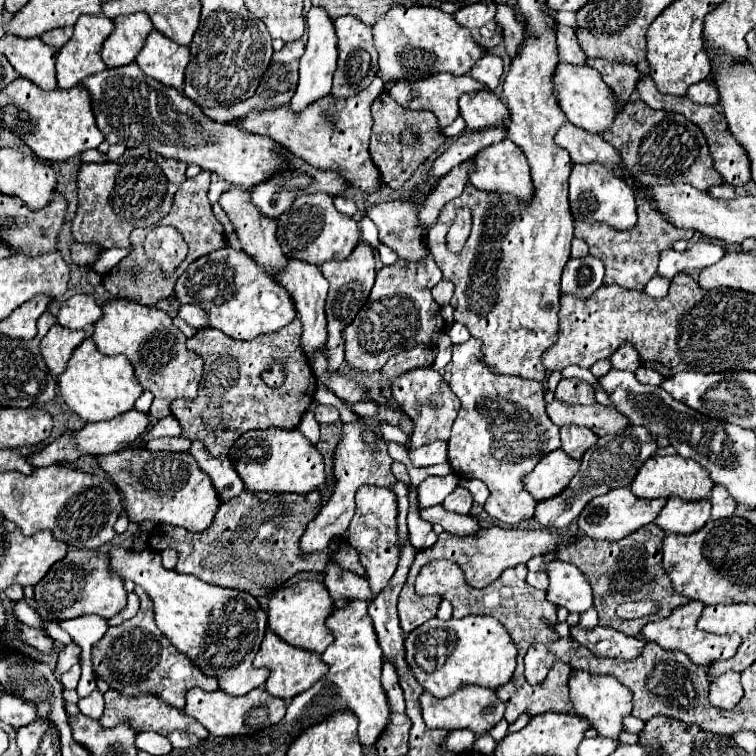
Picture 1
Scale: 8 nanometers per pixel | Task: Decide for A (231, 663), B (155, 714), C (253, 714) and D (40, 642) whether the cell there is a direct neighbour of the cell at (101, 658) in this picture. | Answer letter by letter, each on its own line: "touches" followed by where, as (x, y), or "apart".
A: touches (170, 641)
B: touches (147, 693)
C: touches (197, 687)
D: apart

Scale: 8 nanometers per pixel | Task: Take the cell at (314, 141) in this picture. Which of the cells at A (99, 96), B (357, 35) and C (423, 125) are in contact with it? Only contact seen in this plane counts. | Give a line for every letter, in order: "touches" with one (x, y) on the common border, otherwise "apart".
A: touches (293, 153)
B: touches (354, 93)
C: touches (370, 137)

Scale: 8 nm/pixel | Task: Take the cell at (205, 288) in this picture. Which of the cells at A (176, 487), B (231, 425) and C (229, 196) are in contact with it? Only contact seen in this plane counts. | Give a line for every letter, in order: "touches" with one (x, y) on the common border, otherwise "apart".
A: apart
B: touches (255, 336)
C: touches (256, 261)

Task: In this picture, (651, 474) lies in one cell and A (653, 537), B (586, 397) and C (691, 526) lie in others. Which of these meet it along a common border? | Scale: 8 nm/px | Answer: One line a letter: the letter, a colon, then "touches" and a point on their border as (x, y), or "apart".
A: apart
B: apart
C: touches (687, 499)

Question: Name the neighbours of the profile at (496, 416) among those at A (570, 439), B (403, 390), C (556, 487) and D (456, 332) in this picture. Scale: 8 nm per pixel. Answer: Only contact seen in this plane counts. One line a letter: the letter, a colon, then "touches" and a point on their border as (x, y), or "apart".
A: touches (560, 436)
B: touches (457, 412)
C: touches (533, 469)
D: touches (462, 342)

